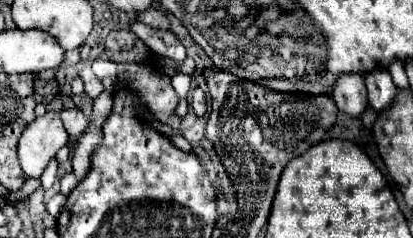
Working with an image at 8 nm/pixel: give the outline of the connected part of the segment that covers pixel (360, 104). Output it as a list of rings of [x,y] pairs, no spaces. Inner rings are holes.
[[[343,75],[341,79],[337,79],[337,87],[333,87],[331,97],[337,103],[339,111],[351,117],[361,117],[361,113],[369,105],[367,89],[361,75]]]

